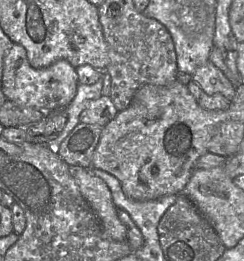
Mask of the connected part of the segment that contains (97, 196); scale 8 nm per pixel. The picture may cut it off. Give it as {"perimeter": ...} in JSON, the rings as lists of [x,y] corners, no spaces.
{"perimeter":[[[70,167],[80,193],[98,217],[105,235],[114,241],[126,241],[127,231],[117,215],[117,207],[107,185],[87,168]]]}

